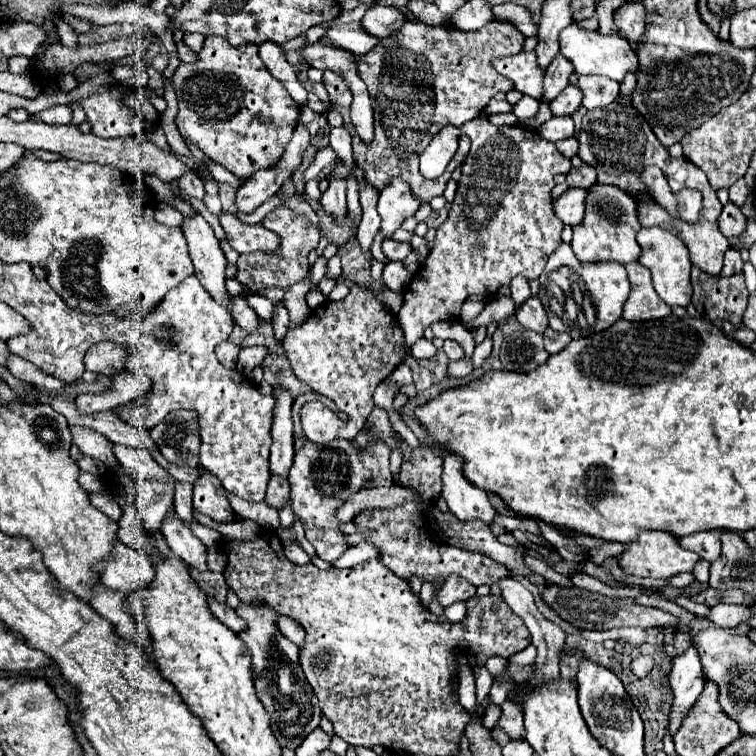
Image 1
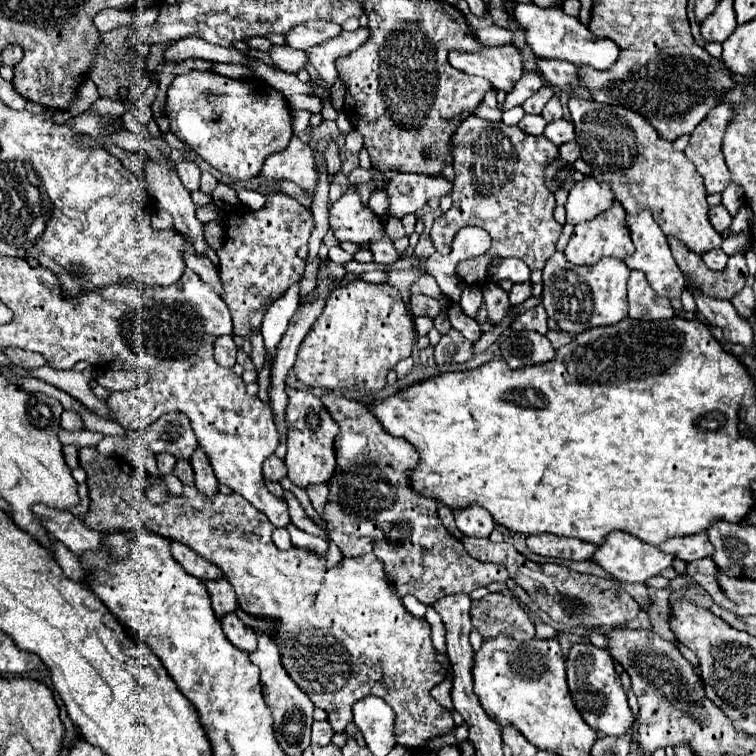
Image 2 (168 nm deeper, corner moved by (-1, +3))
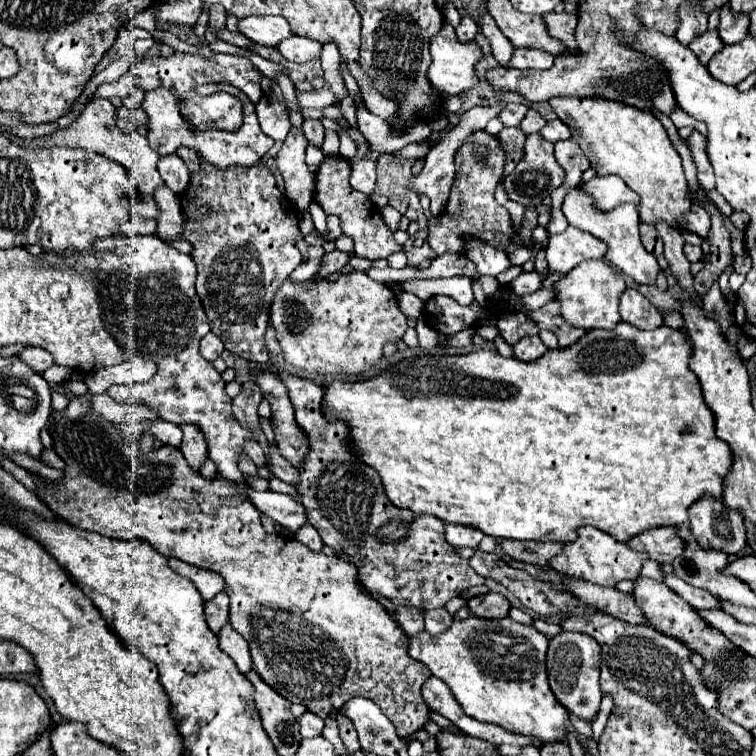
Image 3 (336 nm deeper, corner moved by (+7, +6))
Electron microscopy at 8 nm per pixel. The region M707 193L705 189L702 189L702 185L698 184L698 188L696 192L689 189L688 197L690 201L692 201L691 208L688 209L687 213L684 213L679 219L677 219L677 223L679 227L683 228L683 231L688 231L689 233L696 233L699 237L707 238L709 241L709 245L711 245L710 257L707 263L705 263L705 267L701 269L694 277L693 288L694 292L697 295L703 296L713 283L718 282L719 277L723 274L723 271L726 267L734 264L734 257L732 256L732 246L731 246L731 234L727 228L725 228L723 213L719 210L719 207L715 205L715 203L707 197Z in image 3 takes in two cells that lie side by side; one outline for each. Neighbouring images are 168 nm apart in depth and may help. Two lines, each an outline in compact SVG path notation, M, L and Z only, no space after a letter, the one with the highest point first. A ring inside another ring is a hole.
M698 184L696 192L692 191L691 188L688 192L690 201L704 207L711 219L710 229L707 234L707 241L711 245L711 255L707 263L705 263L705 267L695 275L693 283L694 292L699 297L705 295L711 289L713 283L718 282L720 275L723 274L726 267L734 264L734 257L731 251L732 237L729 230L723 224L724 214L721 213L719 207L707 196L701 184Z
M692 203L687 213L684 213L676 221L679 227L683 228L683 231L696 233L699 237L707 238L711 219L707 214L707 210L701 205Z

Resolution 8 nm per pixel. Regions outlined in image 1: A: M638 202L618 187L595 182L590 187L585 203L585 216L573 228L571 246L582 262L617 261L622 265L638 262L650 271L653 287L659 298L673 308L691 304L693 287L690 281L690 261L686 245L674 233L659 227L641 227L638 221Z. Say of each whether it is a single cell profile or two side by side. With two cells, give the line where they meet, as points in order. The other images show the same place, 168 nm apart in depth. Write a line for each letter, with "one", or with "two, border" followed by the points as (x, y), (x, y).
A: two, border (641, 227), (635, 235), (635, 240), (640, 248), (637, 257), (638, 261)

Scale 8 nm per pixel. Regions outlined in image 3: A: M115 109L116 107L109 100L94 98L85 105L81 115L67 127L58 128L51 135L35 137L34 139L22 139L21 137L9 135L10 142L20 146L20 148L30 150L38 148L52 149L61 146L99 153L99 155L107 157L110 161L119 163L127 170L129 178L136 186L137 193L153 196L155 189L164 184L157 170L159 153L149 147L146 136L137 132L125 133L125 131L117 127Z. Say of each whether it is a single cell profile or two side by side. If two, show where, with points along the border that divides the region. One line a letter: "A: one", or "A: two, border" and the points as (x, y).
A: one

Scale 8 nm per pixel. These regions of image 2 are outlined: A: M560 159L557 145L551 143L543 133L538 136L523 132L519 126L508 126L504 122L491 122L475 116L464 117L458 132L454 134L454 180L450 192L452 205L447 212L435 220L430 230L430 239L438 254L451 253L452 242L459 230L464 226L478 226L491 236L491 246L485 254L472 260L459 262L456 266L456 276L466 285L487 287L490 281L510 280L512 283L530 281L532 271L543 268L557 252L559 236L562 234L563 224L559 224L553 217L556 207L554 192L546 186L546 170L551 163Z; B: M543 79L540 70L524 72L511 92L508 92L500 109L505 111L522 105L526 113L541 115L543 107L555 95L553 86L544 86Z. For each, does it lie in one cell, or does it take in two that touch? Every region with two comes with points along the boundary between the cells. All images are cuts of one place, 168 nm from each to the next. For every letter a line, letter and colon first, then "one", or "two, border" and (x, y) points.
A: two, border (532, 270), (517, 257), (498, 258), (490, 267), (490, 280)
B: two, border (543, 86), (532, 95), (522, 105)

